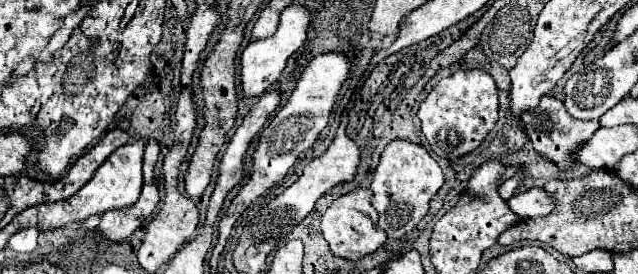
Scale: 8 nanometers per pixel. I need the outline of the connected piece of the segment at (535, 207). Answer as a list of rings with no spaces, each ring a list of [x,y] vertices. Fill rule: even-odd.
[[[530,188],[512,196],[508,206],[514,214],[520,214],[520,218],[540,218],[552,212],[554,202],[550,194],[544,194],[544,188]]]

